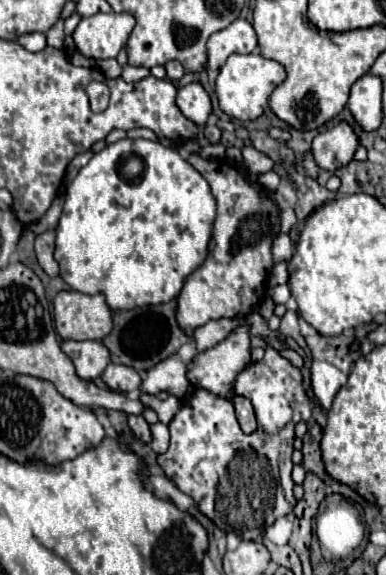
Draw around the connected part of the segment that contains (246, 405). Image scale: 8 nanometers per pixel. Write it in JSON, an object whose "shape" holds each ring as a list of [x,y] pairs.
{"shape":[[[234,397],[234,407],[236,407],[236,419],[244,433],[254,433],[258,429],[254,407],[248,399],[244,397]]]}

